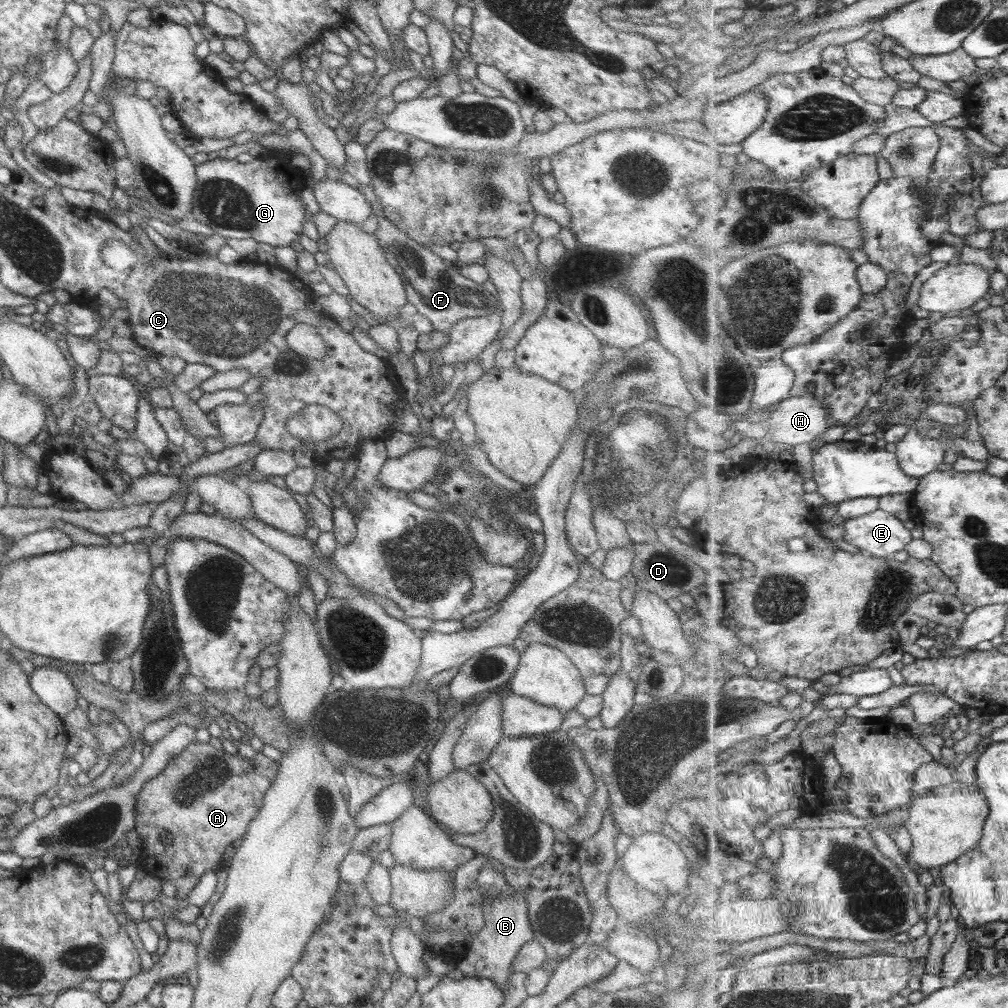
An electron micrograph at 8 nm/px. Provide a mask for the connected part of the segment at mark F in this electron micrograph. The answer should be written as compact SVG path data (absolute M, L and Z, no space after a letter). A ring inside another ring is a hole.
M380 216L376 223L372 235L377 239L385 261L389 262L404 283L405 300L417 310L417 315L423 316L431 323L433 331L445 334L459 320L482 318L485 314L495 312L495 298L481 285L463 278L457 272L457 265L448 264L427 247L411 240L384 216Z

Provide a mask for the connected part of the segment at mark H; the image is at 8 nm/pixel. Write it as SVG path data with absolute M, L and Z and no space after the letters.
M812 395L803 397L789 397L781 402L773 411L763 426L767 429L767 437L780 442L780 447L799 446L805 442L813 442L823 436L832 425L837 424L830 416L830 412L823 406L823 402Z

